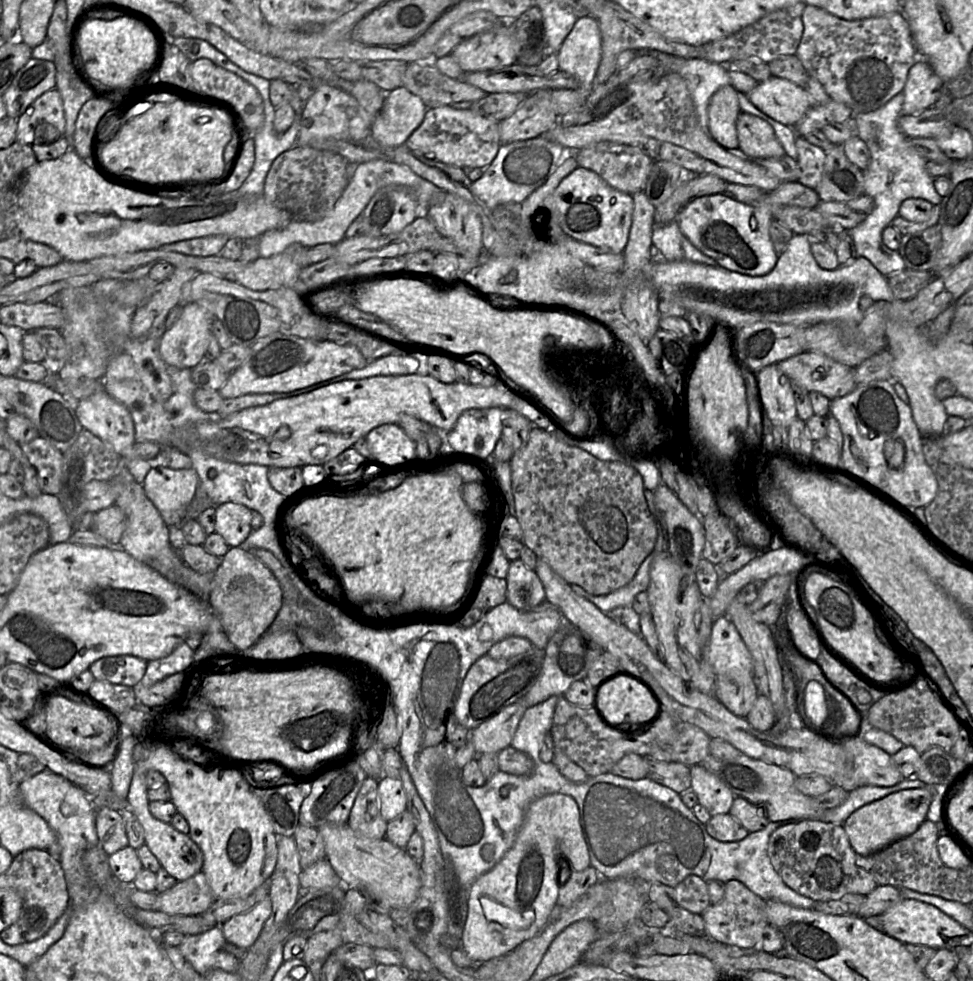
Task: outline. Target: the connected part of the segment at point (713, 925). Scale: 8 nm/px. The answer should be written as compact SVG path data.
M737 880L725 884L723 899L711 904L702 914L707 936L723 944L742 949L758 947L765 927L768 925L767 901L754 894Z

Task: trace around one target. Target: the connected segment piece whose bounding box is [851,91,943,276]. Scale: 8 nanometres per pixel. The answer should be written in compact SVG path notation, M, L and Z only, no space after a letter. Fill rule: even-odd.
M901 91L881 108L853 117L857 123L858 136L867 145L871 155L870 163L863 172L864 195L873 199L874 209L862 223L851 230L851 235L857 255L868 258L884 276L905 268L900 253L889 248L882 239L884 229L899 214L901 203L908 198L920 197L937 206L943 199L934 187L934 178L926 169L928 160L910 147L908 137L899 128L898 120L903 115L903 102L904 94Z

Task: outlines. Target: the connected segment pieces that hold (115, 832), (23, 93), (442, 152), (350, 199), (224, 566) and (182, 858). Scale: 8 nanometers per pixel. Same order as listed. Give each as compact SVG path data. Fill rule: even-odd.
M101 807L95 815L96 832L104 851L110 856L128 846L121 812L109 807Z
M31 58L3 94L9 116L17 119L42 94L56 88L53 61Z
M452 106L428 108L421 125L404 145L415 155L463 169L486 168L496 157L501 144L500 122L473 111Z
M373 160L359 163L355 167L354 175L350 178L341 197L333 209L321 219L315 221L293 220L288 226L278 230L270 230L259 237L259 254L262 258L270 258L282 253L292 244L299 243L305 247L320 244L337 244L345 238L350 224L364 211L374 194L381 188L398 185L409 190L418 205L418 210L425 212L436 202L436 195L446 193L433 183L415 174L410 168L397 164L391 160Z
M230 547L213 574L206 603L238 650L255 644L269 629L282 606L282 590L273 573L250 550Z
M144 760L134 763L134 771L127 795L127 806L133 811L144 831L144 842L158 859L161 867L177 881L184 881L202 871L203 853L198 845L189 837L176 830L170 823L155 818L149 810Z

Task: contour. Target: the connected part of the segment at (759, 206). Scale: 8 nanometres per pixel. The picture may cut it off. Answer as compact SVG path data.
M783 182L777 189L765 192L759 200L752 204L740 202L724 193L695 198L680 210L676 220L682 233L691 243L705 255L713 258L719 266L749 276L761 276L772 271L780 257L777 255L769 235L770 224L775 219L775 210L786 205L816 208L820 201L816 189L809 188L799 182Z

